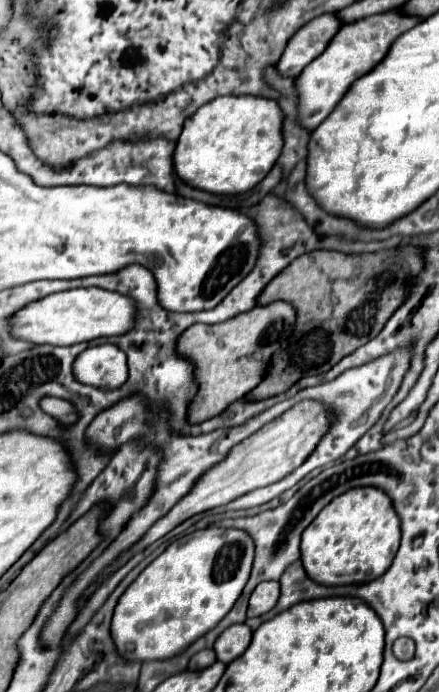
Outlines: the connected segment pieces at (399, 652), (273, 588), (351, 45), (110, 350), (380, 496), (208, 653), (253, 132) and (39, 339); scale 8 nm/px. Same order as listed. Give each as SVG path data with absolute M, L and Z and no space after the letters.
M397 638L393 644L393 654L401 660L411 660L415 656L415 642L411 638Z
M261 582L257 584L257 588L253 590L251 594L251 600L249 600L249 610L247 610L247 616L253 618L253 616L261 616L265 612L269 612L279 600L279 582Z
M401 8L387 10L381 14L373 14L361 20L355 20L351 24L343 24L343 28L333 36L325 52L315 58L301 76L297 76L297 90L299 90L299 124L307 130L315 130L339 104L339 100L345 96L349 86L371 72L389 52L391 44L407 30L423 22L423 18L409 16Z
M113 344L87 348L75 360L75 376L83 384L99 384L101 388L115 388L127 378L125 352Z
M375 486L347 490L345 494L333 498L317 514L311 526L305 528L301 540L301 560L305 572L309 578L325 586L361 584L379 578L399 550L399 524L399 516L385 490Z
M201 650L201 652L197 652L197 654L191 658L191 662L189 662L189 668L201 670L201 668L207 668L207 666L211 666L215 660L217 660L217 658L215 658L215 652L213 652L213 650Z
M219 96L201 106L191 118L185 120L183 132L173 152L177 174L191 186L211 194L243 194L257 186L267 172L275 166L283 148L283 112L279 104L263 96Z
M77 288L77 290L65 290L51 296L45 296L43 300L31 302L31 306L25 306L19 310L11 324L13 324L13 336L33 342L33 344L79 344L79 342L91 342L95 338L109 338L127 334L133 330L137 316L137 304L131 296L123 296L119 292L109 292L103 288Z

